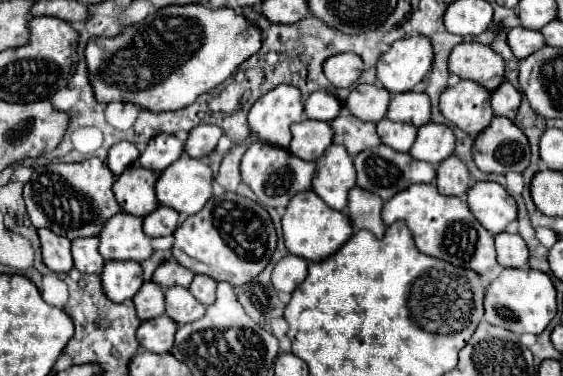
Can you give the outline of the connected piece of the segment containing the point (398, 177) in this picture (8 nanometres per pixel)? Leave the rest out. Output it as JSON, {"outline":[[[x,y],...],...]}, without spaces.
{"outline":[[[378,145],[372,149],[360,151],[354,157],[354,167],[356,167],[356,185],[370,191],[370,193],[380,195],[384,201],[388,201],[402,189],[410,187],[412,183],[432,183],[436,177],[436,167],[432,167],[430,163],[414,161],[408,153],[394,151],[388,145]]]}

